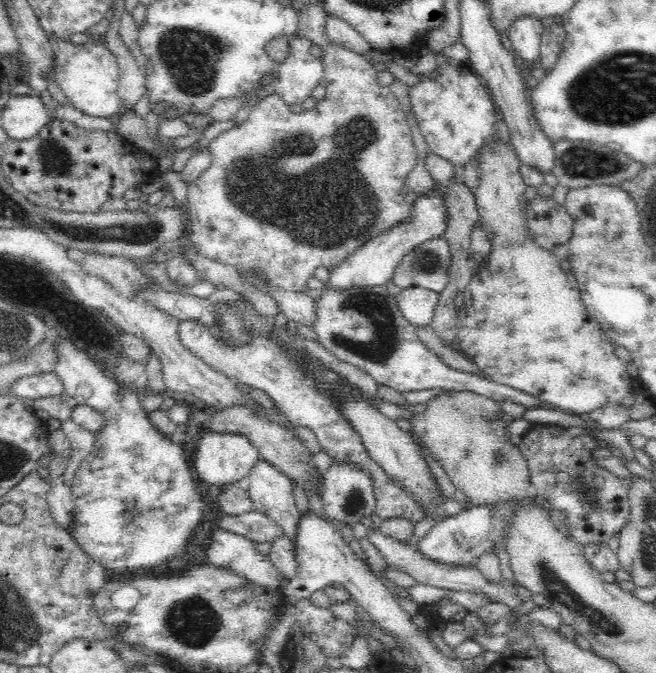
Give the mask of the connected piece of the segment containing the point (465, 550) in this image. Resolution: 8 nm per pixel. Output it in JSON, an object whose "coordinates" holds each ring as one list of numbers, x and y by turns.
{"coordinates":[[472,505,458,514,446,517,434,524,425,537,417,543,418,553,440,564,473,565,484,552,494,552,496,543,504,546,504,530,510,524,510,510,514,505]]}

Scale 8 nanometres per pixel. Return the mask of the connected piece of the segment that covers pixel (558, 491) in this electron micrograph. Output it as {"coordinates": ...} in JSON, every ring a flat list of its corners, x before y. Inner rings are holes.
{"coordinates":[[531,423,518,446,528,465,536,503,547,511,564,512,566,528,563,530,581,545,607,544,625,527,631,513,628,479,622,479,594,463,595,457,590,452,596,446,604,446,604,443,594,439,587,429,577,437,570,437,565,427,549,423]]}

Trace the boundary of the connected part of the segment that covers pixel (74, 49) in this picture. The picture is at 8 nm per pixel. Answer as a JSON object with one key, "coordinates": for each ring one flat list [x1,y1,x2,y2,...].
{"coordinates":[[56,40,55,50,55,81,62,89,70,105,87,116,111,117,122,111,122,100,118,91,119,66,117,58,100,43,72,43,70,40]]}

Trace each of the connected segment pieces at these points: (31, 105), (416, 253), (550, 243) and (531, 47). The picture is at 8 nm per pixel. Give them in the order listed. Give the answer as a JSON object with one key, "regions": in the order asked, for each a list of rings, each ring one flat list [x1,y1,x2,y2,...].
{"regions":[[[11,96,1,113,1,125,14,140,34,138,55,119,48,116,41,98,34,96]],[[442,237,416,246,394,269,391,281,400,288,428,288,440,292,449,281,451,250]],[[538,195,530,204,526,202,526,225,535,244,550,251,557,245,568,244,574,232,573,218,551,195,549,199]],[[522,16,510,24,508,35,519,63,530,66,538,64,545,28,541,19,533,16]]]}

